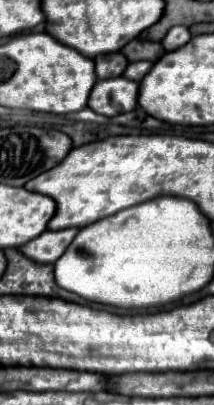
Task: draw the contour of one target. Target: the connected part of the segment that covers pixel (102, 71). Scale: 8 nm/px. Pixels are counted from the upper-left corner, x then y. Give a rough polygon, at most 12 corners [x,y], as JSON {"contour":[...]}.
{"contour":[[122,52],[94,58],[96,76],[120,76],[128,58]]}

